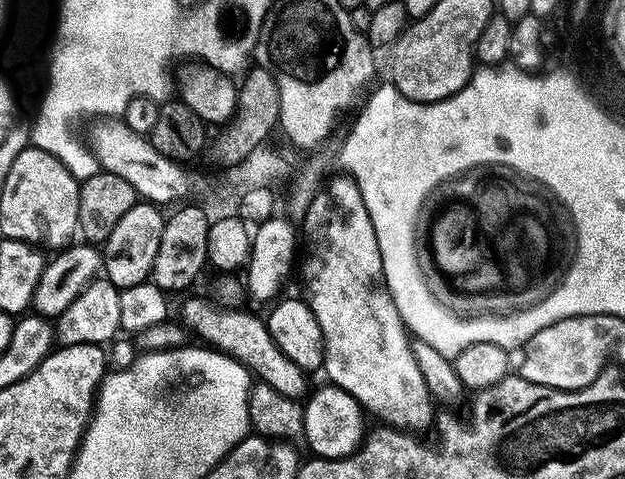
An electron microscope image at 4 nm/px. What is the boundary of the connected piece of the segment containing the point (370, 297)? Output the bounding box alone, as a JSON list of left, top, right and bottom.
[299,174,435,433]

